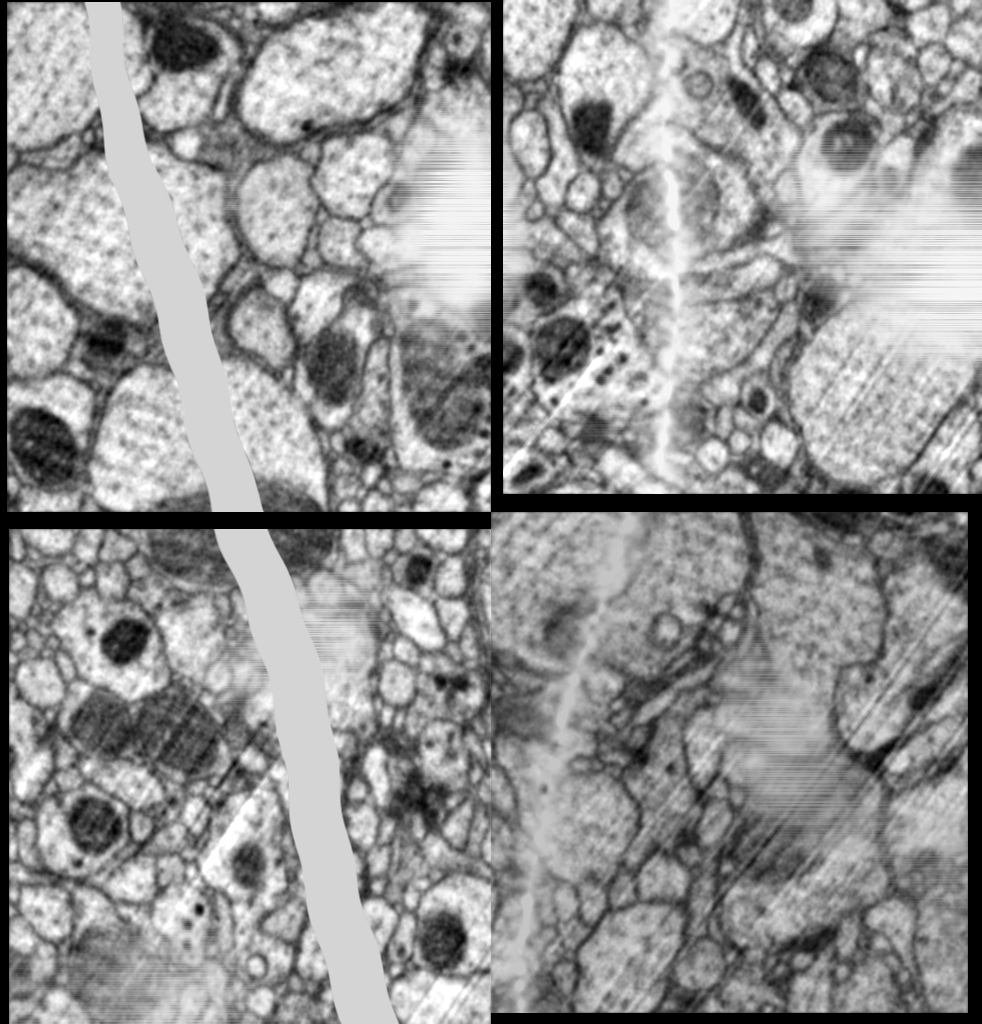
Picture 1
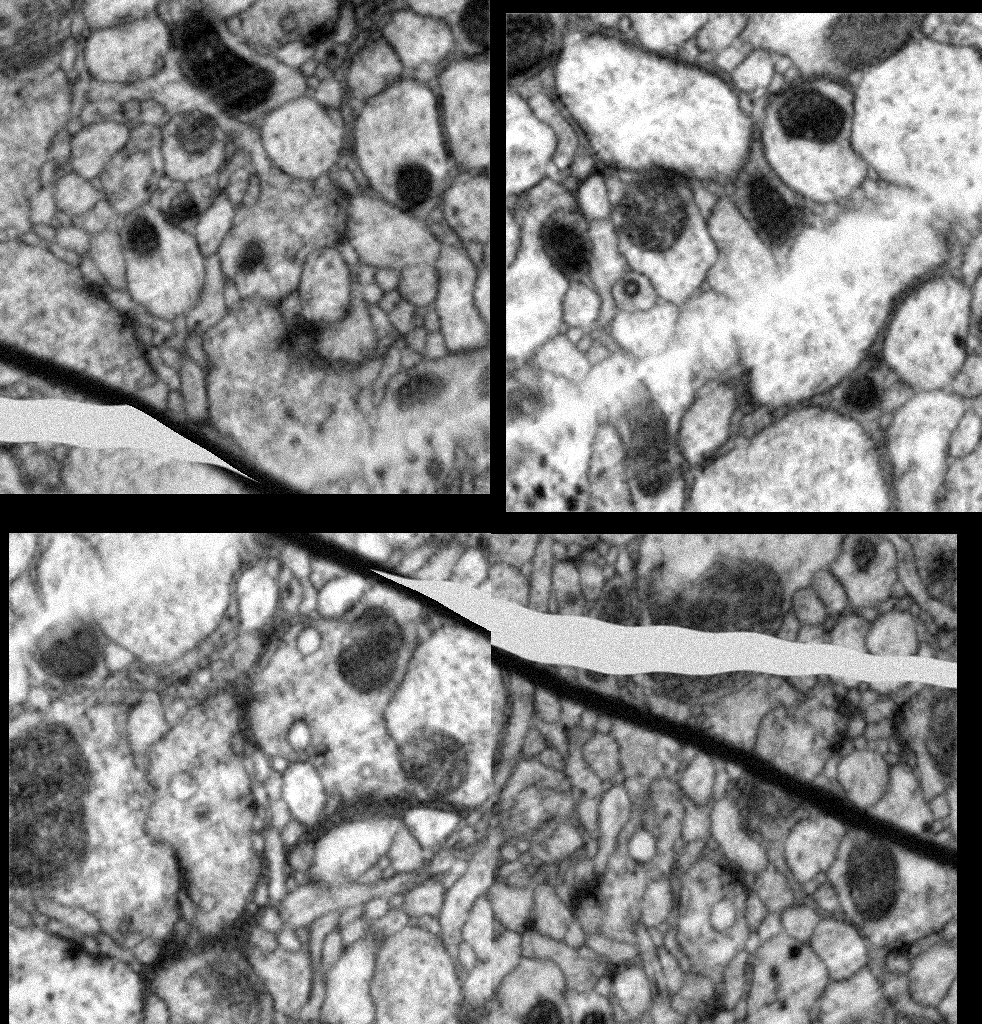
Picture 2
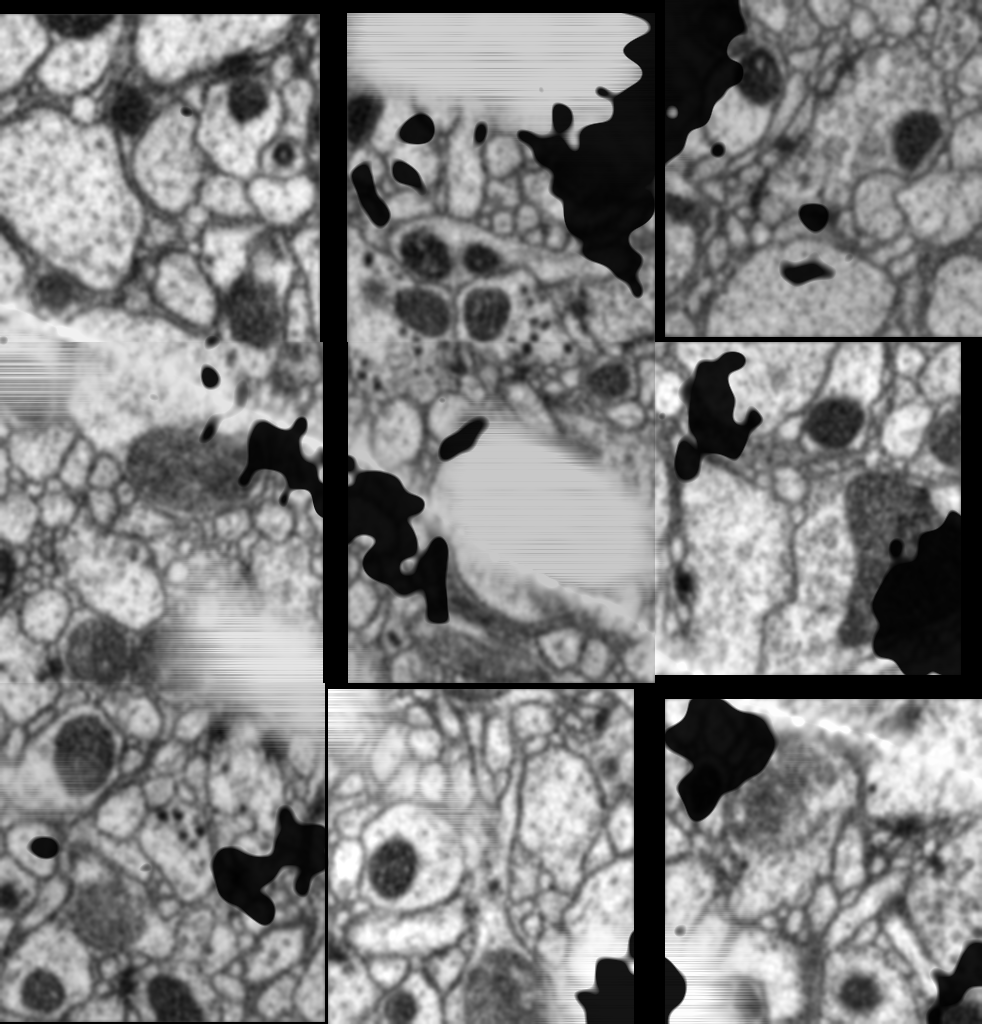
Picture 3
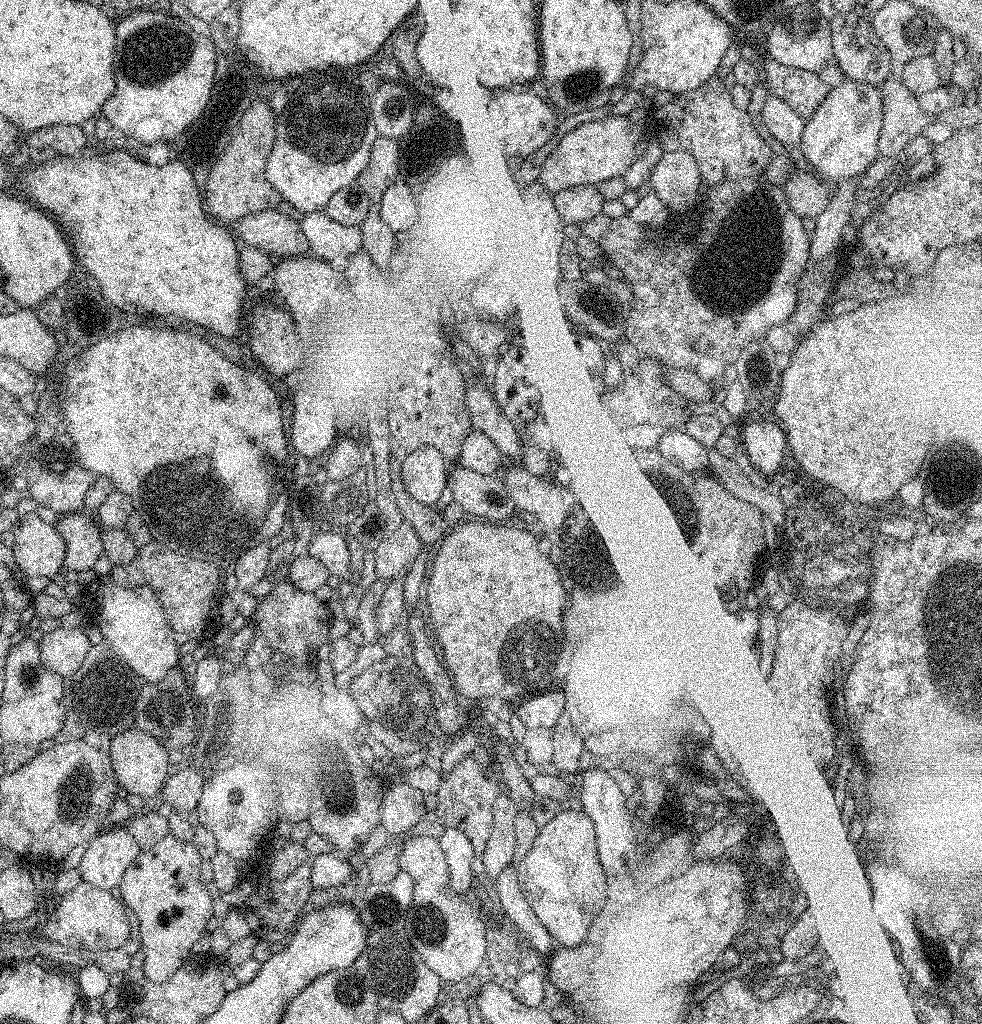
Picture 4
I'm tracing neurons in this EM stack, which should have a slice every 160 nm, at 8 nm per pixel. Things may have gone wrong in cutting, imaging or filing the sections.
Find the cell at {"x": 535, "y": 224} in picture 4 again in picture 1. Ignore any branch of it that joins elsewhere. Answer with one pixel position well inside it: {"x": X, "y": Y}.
{"x": 564, "y": 164}

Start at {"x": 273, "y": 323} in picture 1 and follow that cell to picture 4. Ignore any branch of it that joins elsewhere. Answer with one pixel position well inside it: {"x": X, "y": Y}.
{"x": 273, "y": 337}

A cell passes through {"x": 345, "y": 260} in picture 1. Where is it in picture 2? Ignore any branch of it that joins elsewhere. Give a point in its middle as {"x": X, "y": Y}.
{"x": 703, "y": 321}

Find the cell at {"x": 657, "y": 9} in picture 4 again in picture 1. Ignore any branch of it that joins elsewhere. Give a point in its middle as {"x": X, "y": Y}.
{"x": 705, "y": 10}

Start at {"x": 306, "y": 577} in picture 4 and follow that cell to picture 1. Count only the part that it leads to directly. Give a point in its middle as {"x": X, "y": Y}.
{"x": 325, "y": 588}

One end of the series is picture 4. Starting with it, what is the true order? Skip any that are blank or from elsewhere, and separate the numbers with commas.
4, 2, 3, 1

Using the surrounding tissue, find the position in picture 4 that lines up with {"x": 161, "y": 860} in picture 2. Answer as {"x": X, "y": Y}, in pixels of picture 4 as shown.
{"x": 863, "y": 701}

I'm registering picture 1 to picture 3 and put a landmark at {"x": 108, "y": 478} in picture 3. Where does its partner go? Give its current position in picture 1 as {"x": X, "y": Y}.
{"x": 114, "y": 551}

